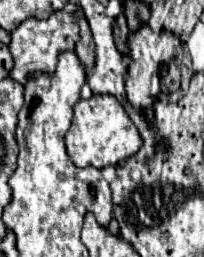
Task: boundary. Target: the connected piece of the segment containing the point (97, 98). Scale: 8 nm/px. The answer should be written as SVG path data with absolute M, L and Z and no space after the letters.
M93 95L87 101L81 99L75 103L73 111L75 115L73 115L71 129L65 133L65 145L73 165L77 167L91 165L91 167L103 169L103 167L127 161L131 155L135 155L141 149L143 139L137 127L133 125L127 111L113 95Z

